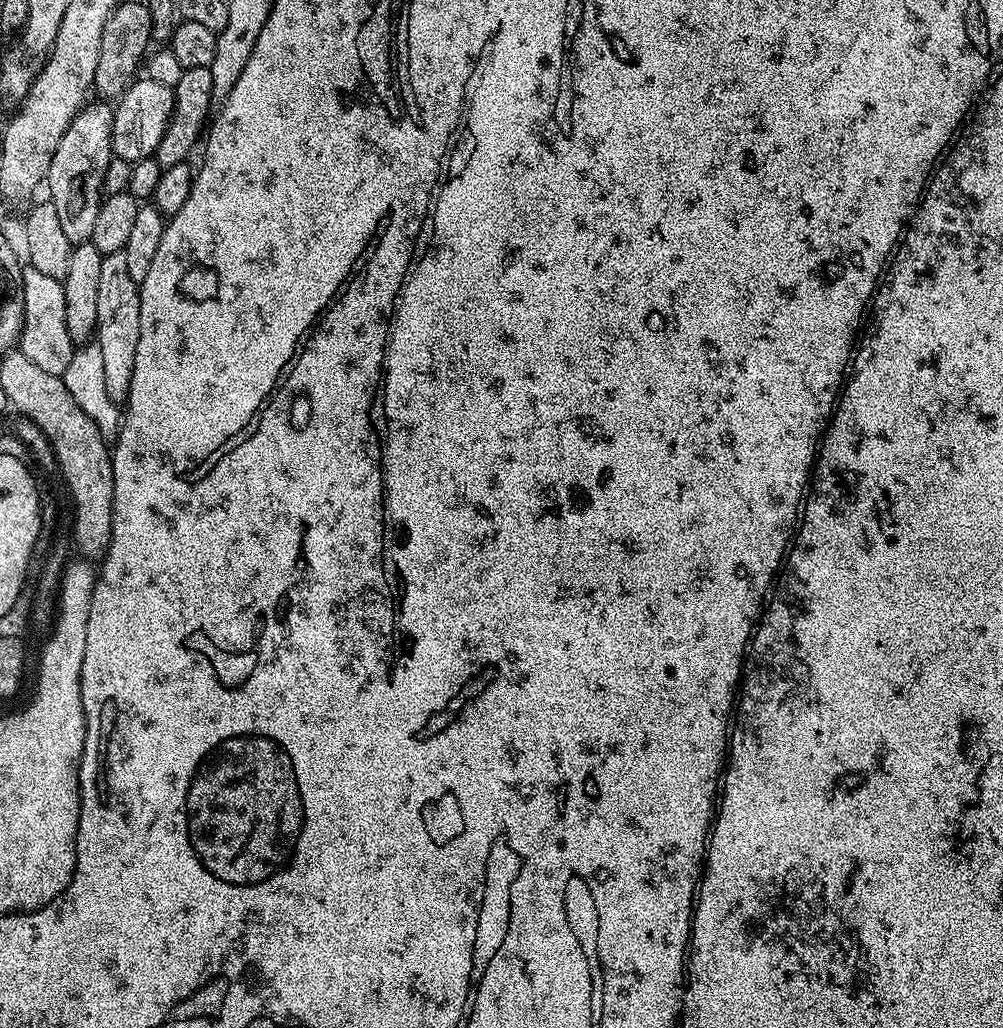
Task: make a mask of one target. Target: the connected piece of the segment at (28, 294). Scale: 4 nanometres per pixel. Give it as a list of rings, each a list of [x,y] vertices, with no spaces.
[[[25,267],[22,272],[22,298],[24,299],[24,325],[20,331],[18,351],[26,354],[34,366],[46,370],[46,374],[63,377],[66,366],[78,351],[72,343],[70,330],[66,328],[66,294],[61,281],[42,274],[42,270]]]

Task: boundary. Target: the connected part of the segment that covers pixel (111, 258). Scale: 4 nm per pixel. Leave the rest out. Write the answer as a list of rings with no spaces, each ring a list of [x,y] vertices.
[[[124,251],[104,257],[100,281],[98,281],[98,322],[94,343],[102,350],[102,367],[106,373],[106,386],[113,400],[127,401],[130,380],[134,374],[134,354],[138,354],[138,334],[140,333],[140,285],[130,278]]]

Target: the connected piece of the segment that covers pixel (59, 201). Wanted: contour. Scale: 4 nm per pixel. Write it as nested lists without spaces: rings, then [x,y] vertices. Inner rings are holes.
[[[108,102],[92,103],[85,103],[74,122],[66,126],[66,134],[62,134],[62,142],[58,142],[54,158],[50,158],[50,170],[46,181],[46,189],[48,188],[49,194],[52,195],[49,196],[50,202],[54,210],[58,210],[58,222],[73,246],[91,241],[100,201],[105,195],[104,179],[107,167],[114,157],[112,131],[115,107]]]

